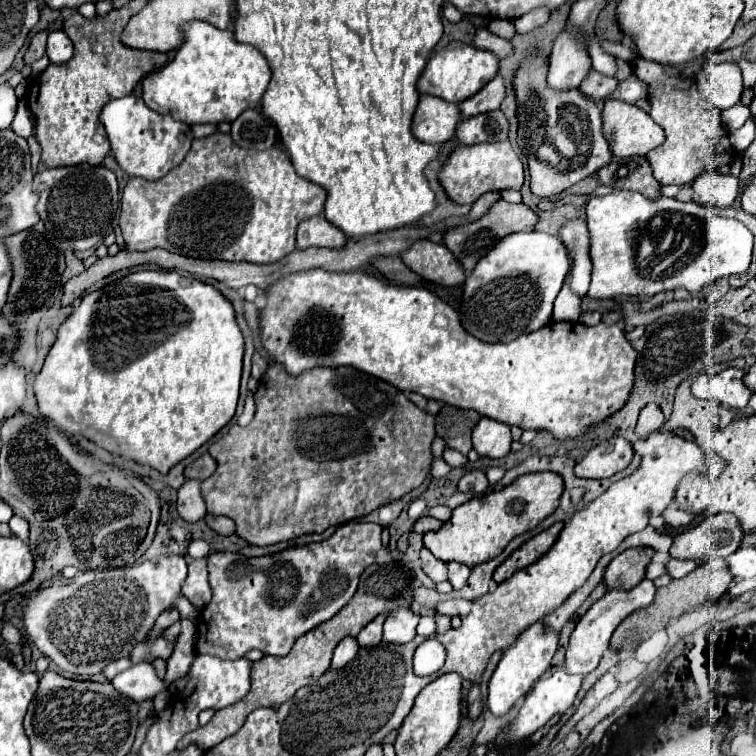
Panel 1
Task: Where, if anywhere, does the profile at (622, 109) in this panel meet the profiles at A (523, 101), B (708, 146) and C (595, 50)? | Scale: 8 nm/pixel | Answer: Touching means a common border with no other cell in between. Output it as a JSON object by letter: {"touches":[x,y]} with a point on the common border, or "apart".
{"A":{"touches":[604,133]},"B":{"touches":[663,131]},"C":"apart"}

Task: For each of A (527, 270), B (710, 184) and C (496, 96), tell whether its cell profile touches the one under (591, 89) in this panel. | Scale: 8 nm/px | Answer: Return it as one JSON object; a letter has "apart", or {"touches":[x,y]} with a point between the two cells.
{"A":"apart","B":"apart","C":"apart"}

